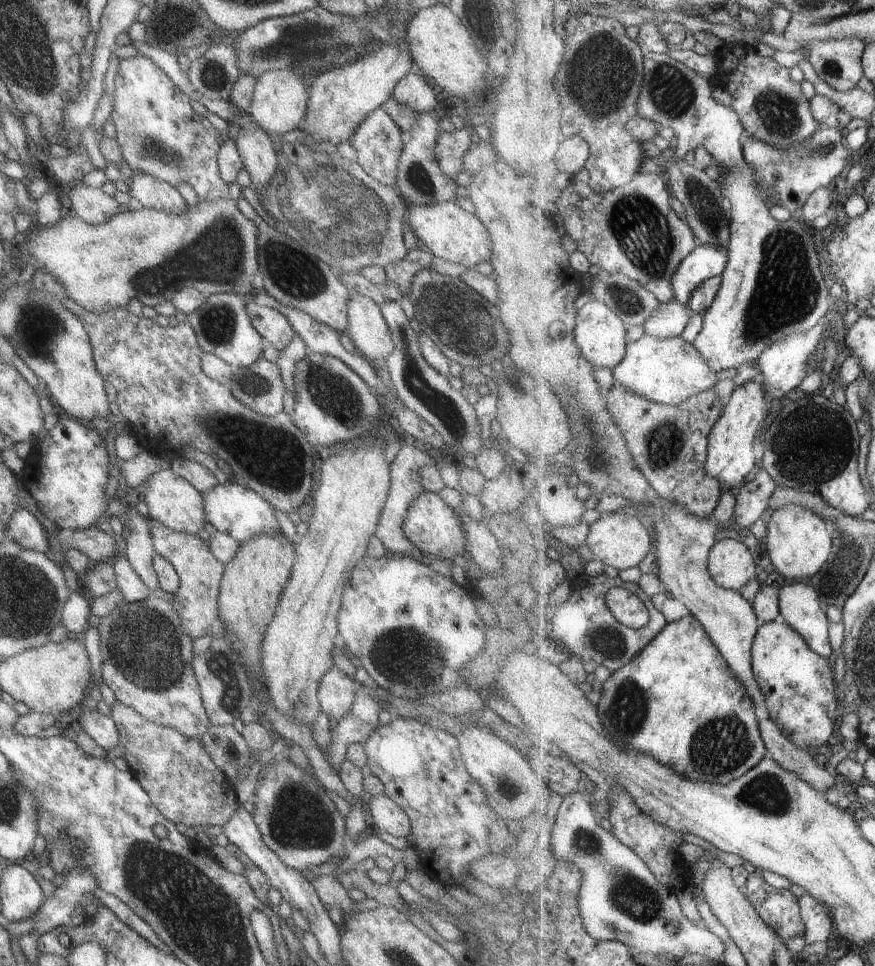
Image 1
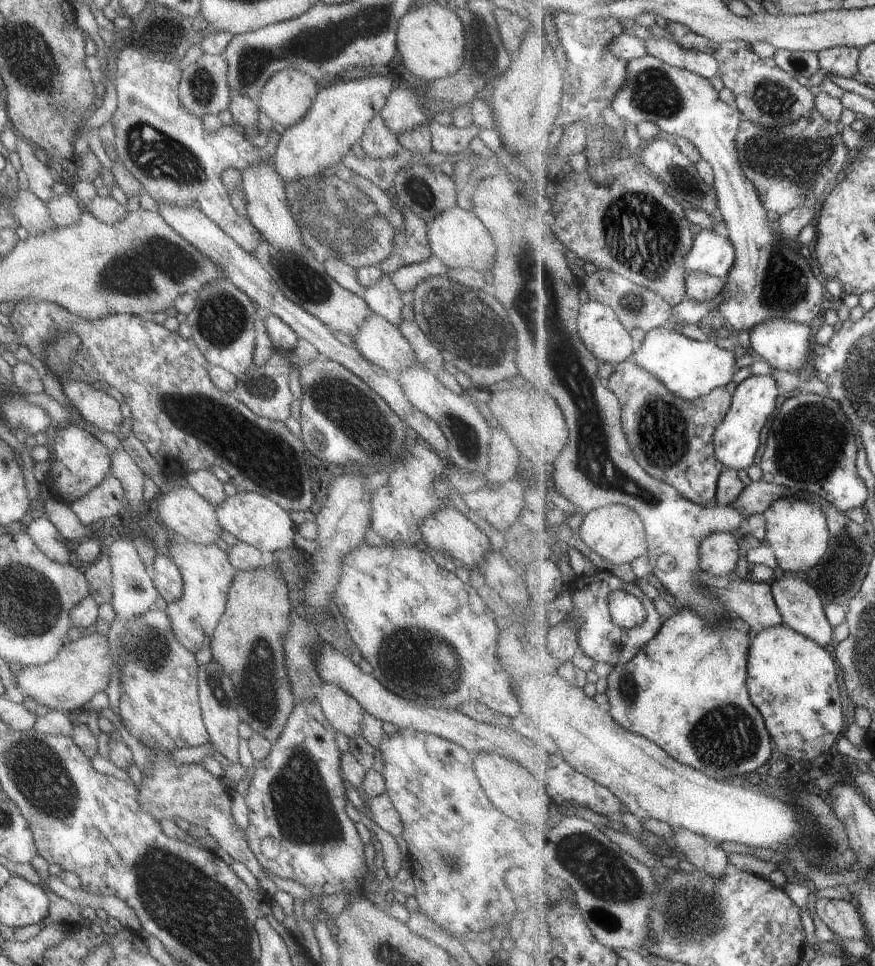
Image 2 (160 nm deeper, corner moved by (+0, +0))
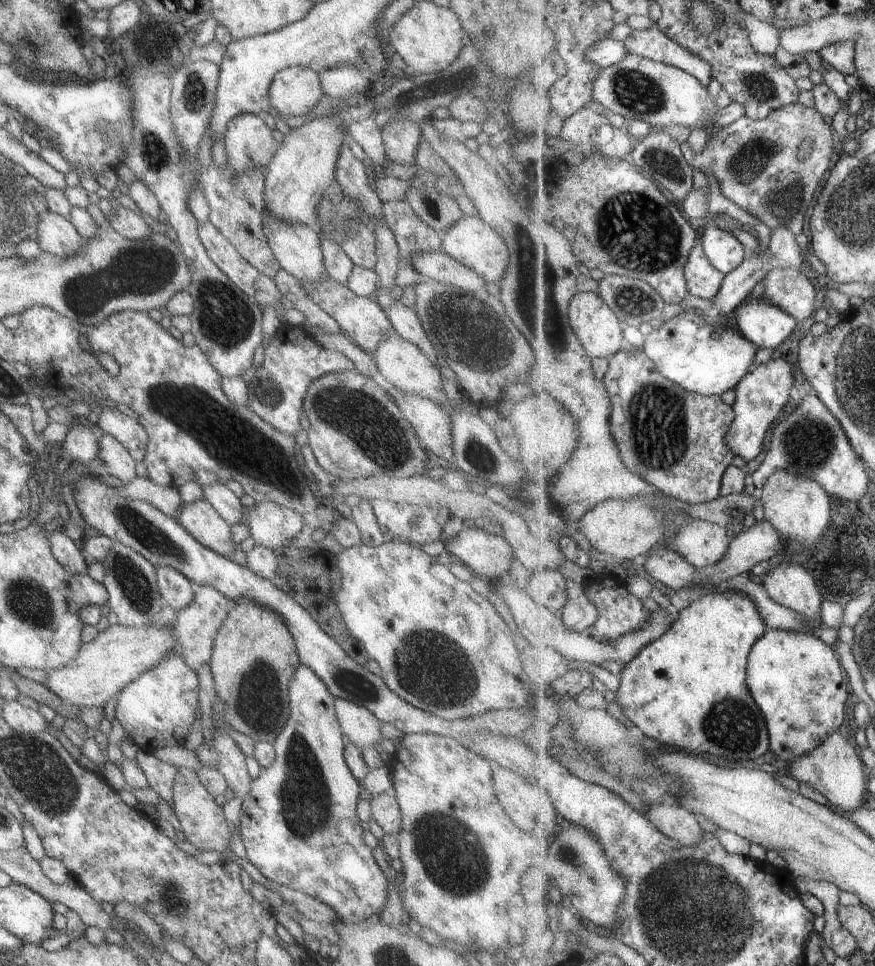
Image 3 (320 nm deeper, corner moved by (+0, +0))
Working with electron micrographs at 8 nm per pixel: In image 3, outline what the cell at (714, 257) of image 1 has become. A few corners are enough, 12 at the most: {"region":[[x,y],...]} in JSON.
{"region":[[709,223],[700,233],[704,253],[725,275],[747,255],[737,236]]}

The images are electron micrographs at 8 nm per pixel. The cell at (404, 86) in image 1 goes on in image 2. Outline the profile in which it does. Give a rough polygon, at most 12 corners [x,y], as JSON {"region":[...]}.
{"region":[[391,89],[378,115],[396,138],[425,123],[415,91]]}

